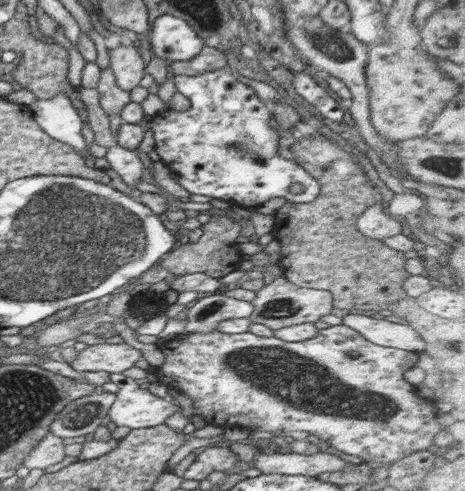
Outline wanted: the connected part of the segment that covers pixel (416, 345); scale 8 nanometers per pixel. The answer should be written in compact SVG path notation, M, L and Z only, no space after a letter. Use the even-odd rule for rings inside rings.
M347 314L342 324L383 347L415 351L424 355L425 340L410 324L393 323L361 314Z

